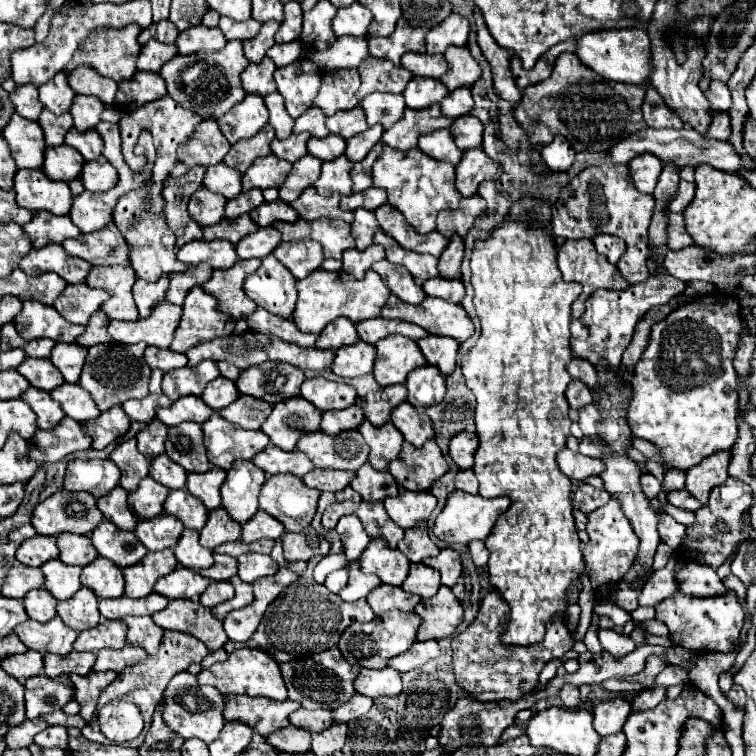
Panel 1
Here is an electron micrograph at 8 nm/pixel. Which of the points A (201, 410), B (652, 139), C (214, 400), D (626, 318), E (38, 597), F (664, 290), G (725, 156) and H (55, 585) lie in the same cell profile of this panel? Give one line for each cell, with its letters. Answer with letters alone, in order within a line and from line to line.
A
B G
C
D F
E
H

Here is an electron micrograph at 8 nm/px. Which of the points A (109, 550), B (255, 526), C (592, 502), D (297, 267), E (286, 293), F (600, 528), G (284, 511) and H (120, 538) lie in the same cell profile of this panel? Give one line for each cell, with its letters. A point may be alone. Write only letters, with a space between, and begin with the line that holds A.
A H
B
C
D
E
F
G

